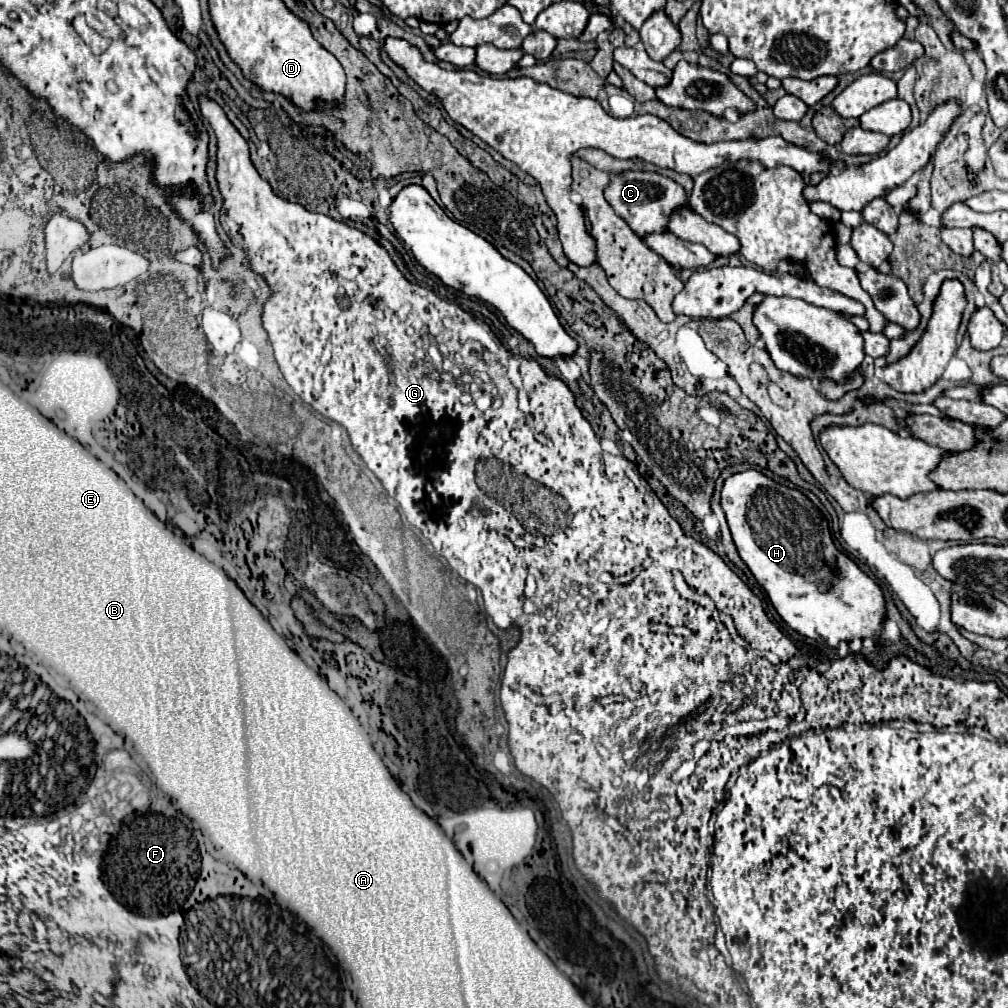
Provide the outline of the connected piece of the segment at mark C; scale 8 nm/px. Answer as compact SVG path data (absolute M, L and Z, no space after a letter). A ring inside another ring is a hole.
M628 170L616 174L606 190L604 196L608 204L614 208L614 212L626 220L626 224L638 234L650 234L650 232L664 232L668 224L668 214L672 212L672 206L686 206L686 194L680 184L674 180L658 174L658 172L642 172L642 170Z

